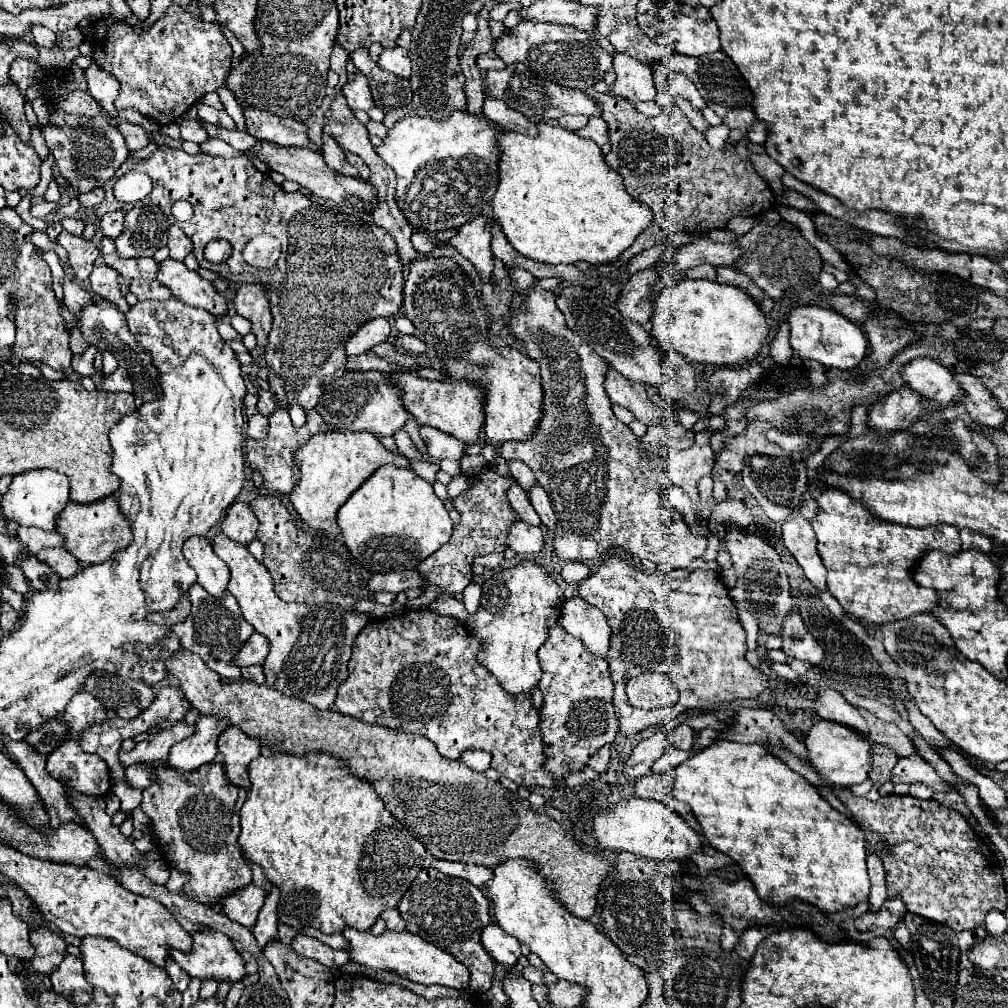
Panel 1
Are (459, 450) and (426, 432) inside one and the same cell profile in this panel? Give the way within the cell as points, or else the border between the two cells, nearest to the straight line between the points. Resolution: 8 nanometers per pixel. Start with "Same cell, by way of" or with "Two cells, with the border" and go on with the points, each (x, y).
Same cell, by way of (443, 443)

